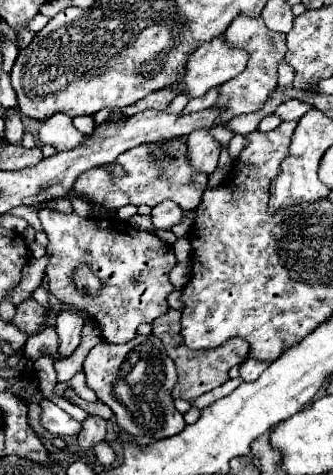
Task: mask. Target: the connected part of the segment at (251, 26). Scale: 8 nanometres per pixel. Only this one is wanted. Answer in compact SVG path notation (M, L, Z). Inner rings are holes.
M237 17L227 27L225 39L227 39L227 45L237 47L237 49L245 49L249 53L249 61L247 61L247 67L245 67L245 71L241 75L233 77L231 81L227 81L227 83L223 83L219 87L219 97L213 103L213 107L223 109L227 113L221 113L215 119L215 125L223 125L223 123L231 121L233 117L239 117L239 115L245 115L245 113L255 113L255 111L259 111L263 107L269 93L277 87L277 65L279 65L279 61L283 61L285 51L287 51L285 35L269 31L261 17L257 17L257 19Z

